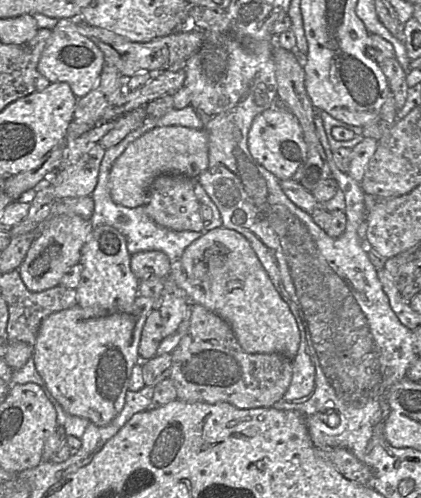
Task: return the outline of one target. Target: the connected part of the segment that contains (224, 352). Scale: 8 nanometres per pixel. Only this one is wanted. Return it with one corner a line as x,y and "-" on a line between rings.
198,303
192,305
187,332
171,352
169,378
177,392
177,398
186,403
215,404
226,402
237,408
272,407
286,392
292,377
291,360
276,353
248,353
238,343
231,326
215,313

